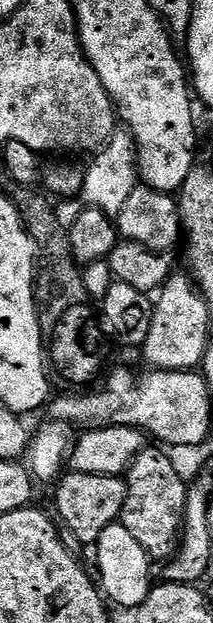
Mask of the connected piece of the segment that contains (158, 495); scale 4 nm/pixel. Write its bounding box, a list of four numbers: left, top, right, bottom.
[120,446,187,562]

